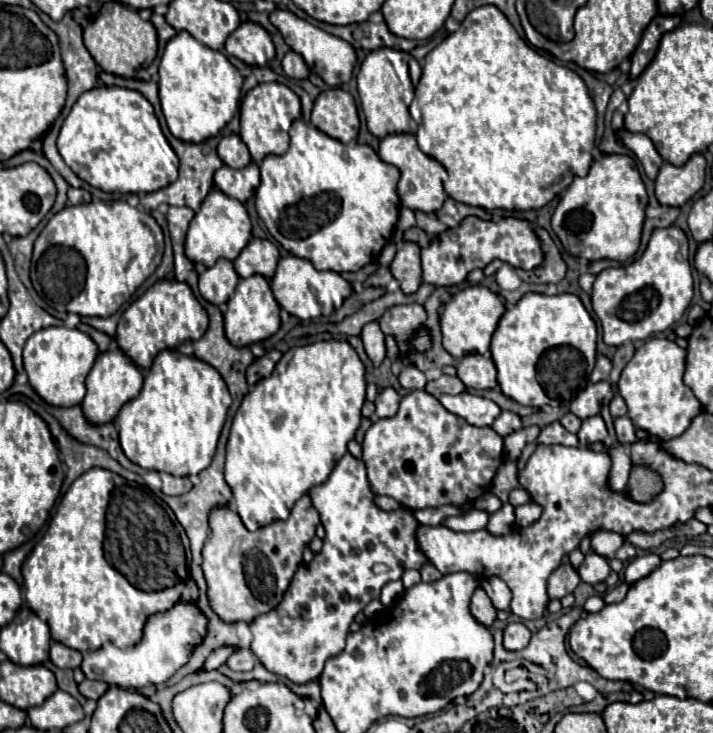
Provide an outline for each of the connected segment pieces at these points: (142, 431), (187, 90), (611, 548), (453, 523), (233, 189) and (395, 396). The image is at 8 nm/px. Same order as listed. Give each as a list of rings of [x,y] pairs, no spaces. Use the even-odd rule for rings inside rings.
[[[175,349],[161,351],[153,359],[153,365],[145,377],[141,393],[133,401],[125,403],[119,415],[115,417],[121,449],[133,463],[137,463],[143,469],[165,471],[177,477],[197,475],[199,471],[211,465],[211,459],[217,447],[217,439],[223,429],[229,407],[231,407],[231,395],[227,391],[227,385],[211,365],[195,357],[187,357]]]
[[[185,31],[167,43],[159,63],[159,99],[167,127],[179,141],[201,143],[215,137],[239,109],[241,87],[243,75],[221,51],[201,45]]]
[[[597,531],[591,535],[591,551],[603,555],[603,557],[611,557],[615,555],[615,551],[623,545],[623,537],[611,531]]]
[[[471,509],[467,515],[445,519],[443,525],[447,525],[453,531],[477,531],[477,529],[485,529],[487,521],[489,521],[489,515],[485,511]]]
[[[255,163],[243,167],[243,169],[231,169],[227,165],[223,165],[215,177],[213,177],[215,187],[219,187],[225,195],[245,203],[259,185],[259,167]]]
[[[393,387],[383,389],[375,399],[375,415],[381,417],[381,419],[383,417],[393,417],[399,409],[399,401],[401,401],[401,397]]]

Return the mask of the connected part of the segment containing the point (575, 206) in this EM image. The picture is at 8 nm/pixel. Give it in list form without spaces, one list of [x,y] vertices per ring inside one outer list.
[[[603,155],[599,161],[593,161],[589,173],[585,177],[575,177],[565,195],[561,197],[553,217],[551,227],[561,241],[563,249],[579,259],[587,261],[599,261],[599,259],[613,259],[613,261],[625,261],[635,255],[641,243],[641,229],[645,221],[645,209],[647,209],[647,191],[641,181],[641,175],[637,171],[635,161],[629,155]]]

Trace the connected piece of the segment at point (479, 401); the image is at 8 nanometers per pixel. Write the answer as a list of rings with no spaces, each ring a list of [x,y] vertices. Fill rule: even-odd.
[[[459,393],[459,395],[441,395],[439,397],[441,405],[463,417],[467,423],[475,425],[475,427],[489,427],[493,425],[493,421],[499,417],[501,407],[497,403],[493,403],[491,399],[473,395],[473,393]]]

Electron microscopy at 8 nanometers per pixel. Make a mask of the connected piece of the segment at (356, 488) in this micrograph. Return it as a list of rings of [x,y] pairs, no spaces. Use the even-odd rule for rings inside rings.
[[[345,453],[339,459],[329,479],[323,485],[313,487],[309,491],[309,497],[313,501],[313,507],[321,515],[321,523],[325,527],[323,549],[313,557],[309,565],[305,563],[299,565],[279,607],[265,615],[259,615],[251,623],[251,633],[253,633],[251,651],[267,667],[267,671],[287,677],[297,685],[319,679],[325,661],[341,653],[341,649],[345,647],[345,637],[349,633],[349,625],[353,623],[355,615],[363,611],[369,601],[379,597],[379,591],[383,589],[385,583],[401,579],[401,575],[407,569],[421,569],[425,563],[429,563],[415,539],[419,521],[415,519],[413,511],[407,507],[403,509],[399,507],[395,511],[379,509],[373,501],[375,493],[371,491],[371,485],[367,481],[365,463],[361,459],[355,459],[351,453]]]

